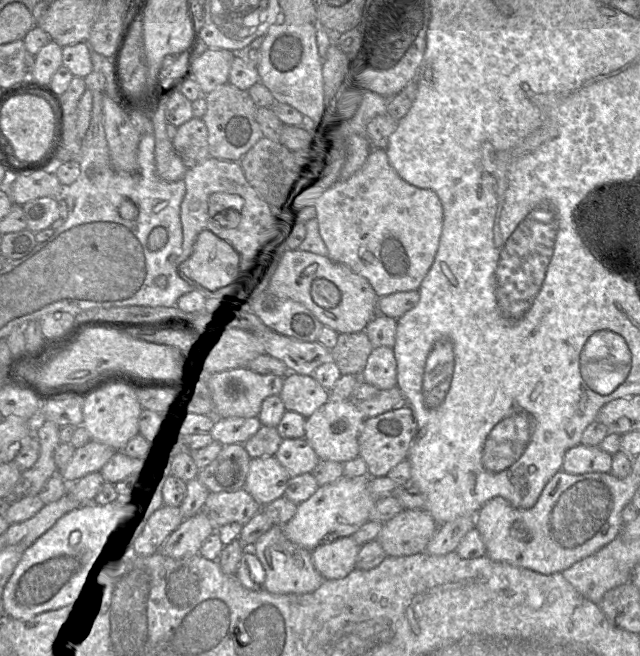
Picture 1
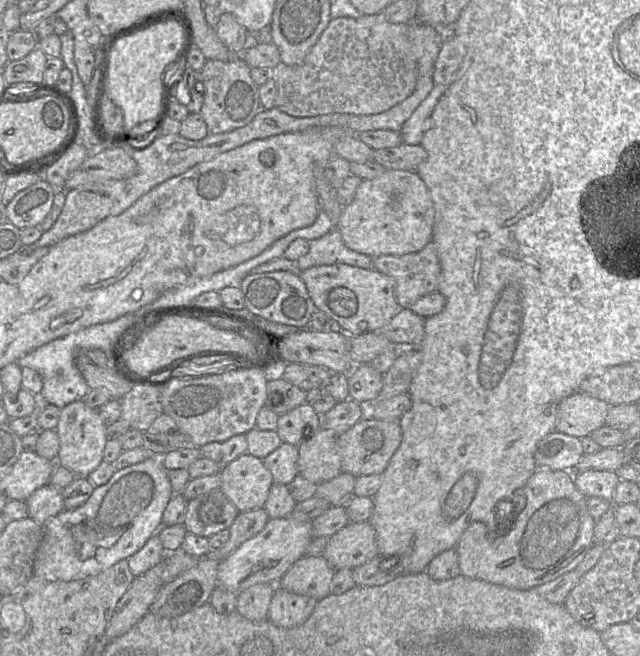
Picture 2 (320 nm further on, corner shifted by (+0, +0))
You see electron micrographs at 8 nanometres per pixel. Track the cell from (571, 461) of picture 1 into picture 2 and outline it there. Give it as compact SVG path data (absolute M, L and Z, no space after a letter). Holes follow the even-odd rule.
M587 470L574 473L574 483L587 497L613 500L614 492L621 479L614 471Z

